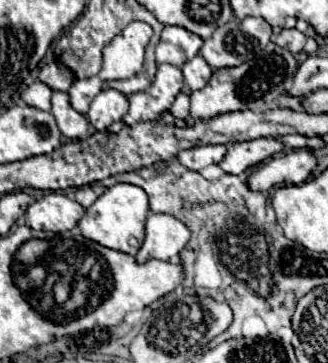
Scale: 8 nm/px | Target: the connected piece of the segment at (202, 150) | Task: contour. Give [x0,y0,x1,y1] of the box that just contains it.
[178,146,226,170]

